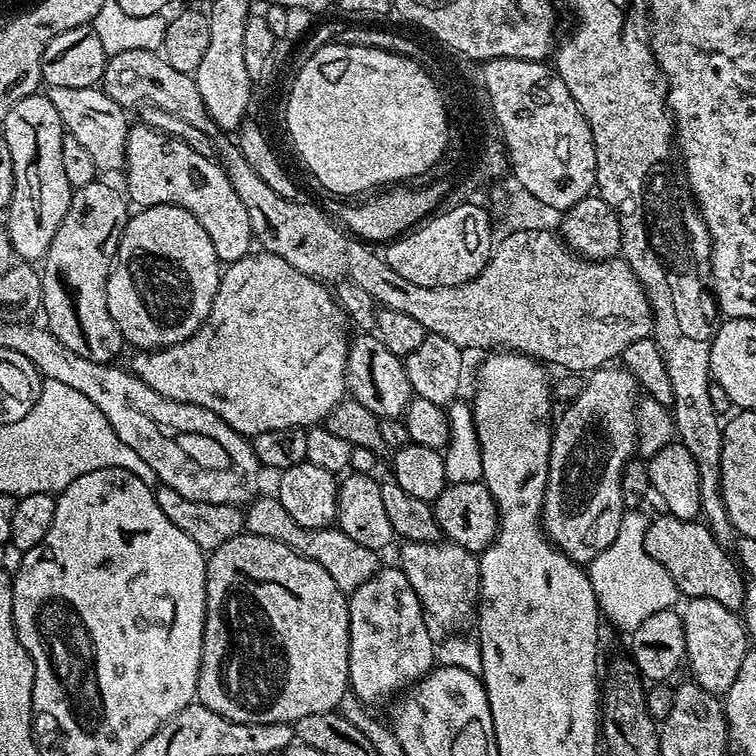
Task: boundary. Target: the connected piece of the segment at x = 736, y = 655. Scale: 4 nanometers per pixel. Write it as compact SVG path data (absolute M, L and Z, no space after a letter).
M693 596L682 608L684 629L686 630L686 668L692 671L691 679L708 692L724 694L750 649L748 629L743 619L733 609L714 602L714 598Z

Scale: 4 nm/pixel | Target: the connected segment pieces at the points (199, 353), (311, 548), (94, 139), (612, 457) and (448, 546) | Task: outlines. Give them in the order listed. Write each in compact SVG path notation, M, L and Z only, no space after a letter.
M263 250L253 251L223 269L218 294L214 298L210 314L204 319L204 325L193 336L177 344L172 344L169 348L137 351L132 364L130 363L130 371L133 376L136 376L142 382L146 382L146 386L150 386L150 390L162 394L162 398L202 406L206 410L218 414L218 418L222 418L222 422L226 422L226 426L230 426L238 434L249 438L258 434L266 434L266 430L307 429L309 426L319 425L324 417L330 414L330 410L334 410L334 406L338 406L338 402L345 399L344 371L346 370L346 358L348 357L348 345L350 343L346 315L337 303L335 295L329 289L327 292L324 288L327 287L321 281L302 274L302 270L294 270L294 266L290 266L290 262L286 262L286 258L278 258L274 254Z
M257 495L247 505L244 526L251 535L258 538L274 538L274 542L282 542L282 546L290 546L290 550L302 554L302 558L310 558L310 562L318 562L318 566L322 566L322 570L326 570L326 574L334 578L338 590L346 594L358 590L362 582L369 580L382 567L381 553L366 550L366 546L354 542L354 538L348 537L340 527L307 528L301 526L299 522L294 522L286 506L282 506L282 502L275 495Z
M52 87L48 88L46 95L50 102L54 102L54 108L57 110L59 117L62 118L67 135L78 139L83 147L87 150L90 158L94 159L95 166L99 171L116 170L121 171L125 160L125 144L128 137L130 120L127 120L127 111L120 104L114 102L112 98L103 92L101 87Z
M605 366L587 373L584 389L572 405L555 421L550 446L550 466L546 478L546 494L540 511L540 523L550 543L565 552L575 564L591 564L618 534L618 526L626 511L622 502L622 474L628 461L638 452L636 438L636 392L638 385L623 366Z
M407 541L399 546L401 548L398 567L402 570L402 574L406 574L406 582L414 586L414 594L418 594L425 613L433 621L436 619L440 624L460 624L471 612L473 615L480 598L480 561L477 553L451 542L427 544L426 542Z

